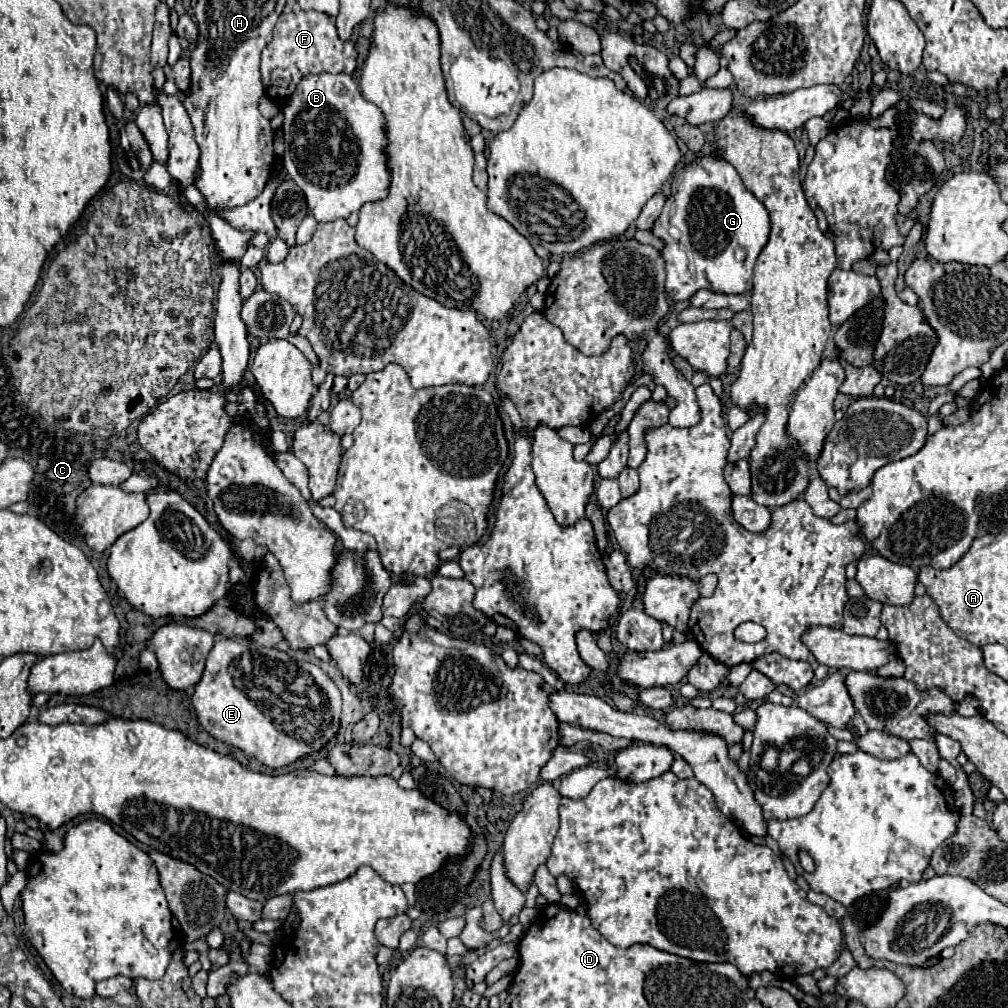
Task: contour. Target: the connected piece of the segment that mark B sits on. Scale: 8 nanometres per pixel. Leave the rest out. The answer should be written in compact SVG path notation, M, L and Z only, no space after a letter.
M320 73L320 75L306 75L290 101L284 105L284 123L282 123L282 133L284 133L284 167L292 181L304 191L306 203L320 223L336 221L340 217L348 217L350 213L358 211L364 203L368 201L378 201L388 193L388 183L390 175L386 169L386 159L384 159L384 143L386 143L386 127L384 127L384 115L382 111L368 103L354 79L346 73L340 75L330 75L330 73Z

